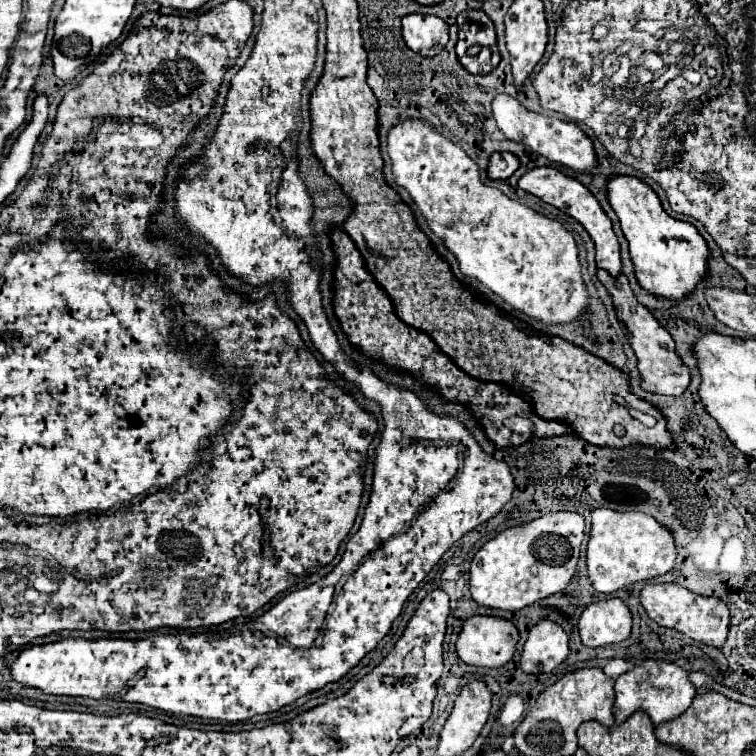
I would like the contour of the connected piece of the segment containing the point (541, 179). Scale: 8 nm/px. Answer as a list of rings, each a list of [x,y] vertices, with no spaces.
[[[542,166],[542,168],[534,168],[530,172],[526,172],[520,180],[518,180],[518,186],[538,198],[542,198],[544,202],[564,210],[568,216],[572,216],[574,220],[578,220],[586,232],[590,234],[590,238],[594,240],[596,244],[596,264],[598,268],[610,272],[612,276],[618,276],[622,272],[622,260],[620,260],[620,248],[618,248],[618,238],[616,234],[612,232],[612,222],[610,218],[604,214],[600,202],[592,196],[592,192],[582,186],[578,180],[562,174],[560,170],[556,168],[550,168],[550,166]]]

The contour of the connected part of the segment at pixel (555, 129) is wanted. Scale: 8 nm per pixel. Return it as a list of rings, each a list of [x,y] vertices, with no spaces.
[[[498,94],[494,98],[492,112],[494,112],[498,128],[504,132],[504,136],[508,140],[524,144],[532,152],[548,158],[550,162],[562,164],[562,166],[566,166],[566,168],[570,168],[574,172],[588,174],[594,168],[598,168],[598,156],[594,152],[594,144],[592,144],[592,140],[576,124],[562,122],[558,118],[550,118],[550,116],[542,116],[542,114],[530,112],[516,98],[512,98],[508,94]]]

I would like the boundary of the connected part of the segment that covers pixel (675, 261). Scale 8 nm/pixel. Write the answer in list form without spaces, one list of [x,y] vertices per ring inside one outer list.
[[[612,178],[608,182],[608,200],[630,244],[630,256],[640,286],[654,296],[664,296],[668,300],[686,300],[688,294],[692,294],[708,274],[710,250],[706,240],[692,224],[668,216],[656,192],[638,178]]]

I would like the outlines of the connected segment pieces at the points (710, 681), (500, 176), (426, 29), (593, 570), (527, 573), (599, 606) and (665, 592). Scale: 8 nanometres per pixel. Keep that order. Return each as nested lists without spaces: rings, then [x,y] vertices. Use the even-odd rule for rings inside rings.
[[[692,672],[692,674],[690,674],[690,680],[692,680],[692,684],[696,686],[698,692],[716,690],[716,692],[720,692],[720,694],[724,694],[724,696],[728,696],[728,698],[740,702],[740,692],[736,692],[736,690],[732,690],[732,688],[728,688],[728,686],[724,686],[724,684],[720,684],[720,682],[716,682],[714,678],[710,678],[710,676],[704,674],[704,672]]]
[[[498,152],[490,156],[488,164],[488,178],[492,180],[506,180],[510,178],[520,166],[520,160],[510,152]]]
[[[408,14],[402,18],[402,36],[410,50],[436,56],[448,44],[448,24],[438,16]]]
[[[608,508],[592,510],[592,530],[586,550],[588,576],[598,592],[610,594],[628,584],[650,580],[672,570],[676,544],[672,532],[644,512],[616,512]]]
[[[546,512],[540,518],[512,526],[488,540],[470,566],[470,592],[480,606],[520,610],[562,592],[576,572],[580,544],[584,540],[584,518],[576,512]]]
[[[620,598],[598,600],[580,616],[578,632],[584,646],[598,648],[614,642],[622,642],[630,636],[632,614]]]
[[[664,582],[664,584],[646,584],[640,592],[640,602],[646,610],[646,614],[658,622],[660,626],[668,626],[668,628],[676,628],[682,634],[722,648],[722,644],[726,642],[728,636],[728,626],[730,626],[730,614],[726,604],[720,598],[714,596],[700,596],[694,592],[688,592],[684,586],[680,584],[672,584],[672,582]]]

